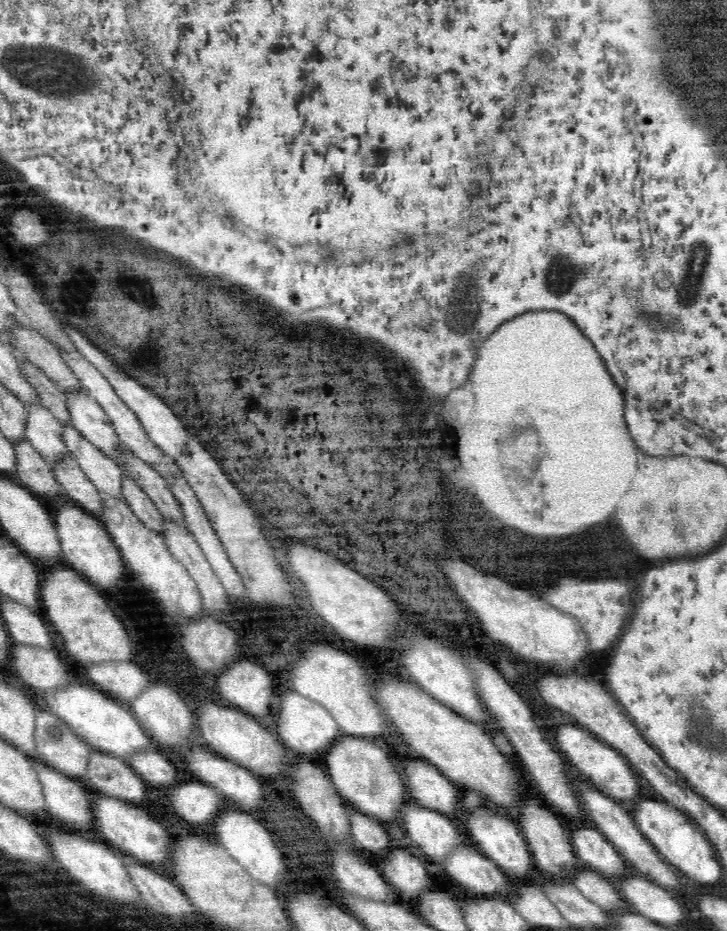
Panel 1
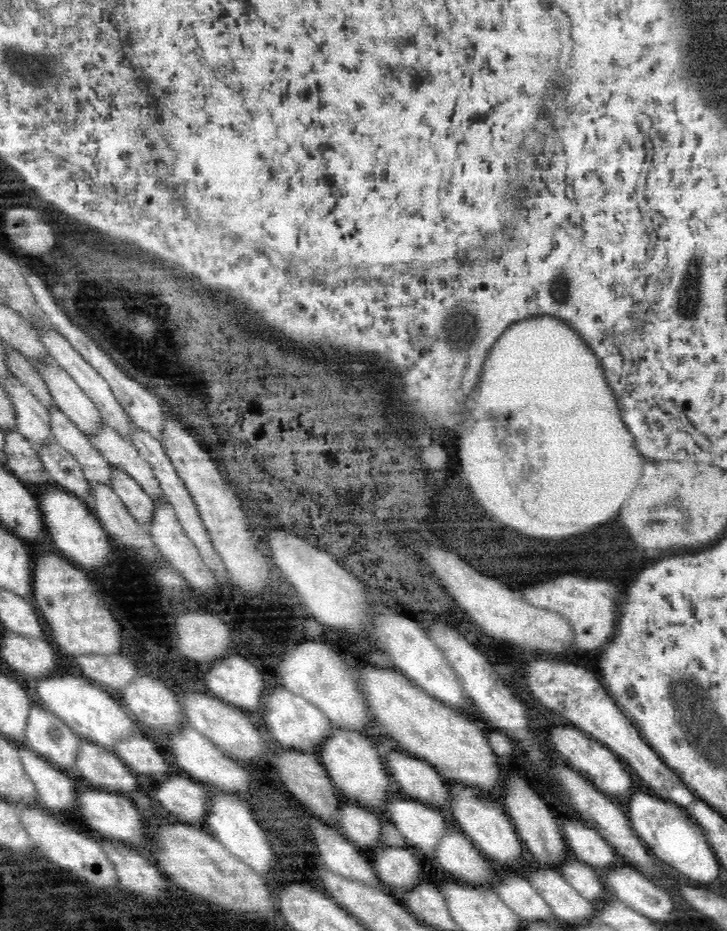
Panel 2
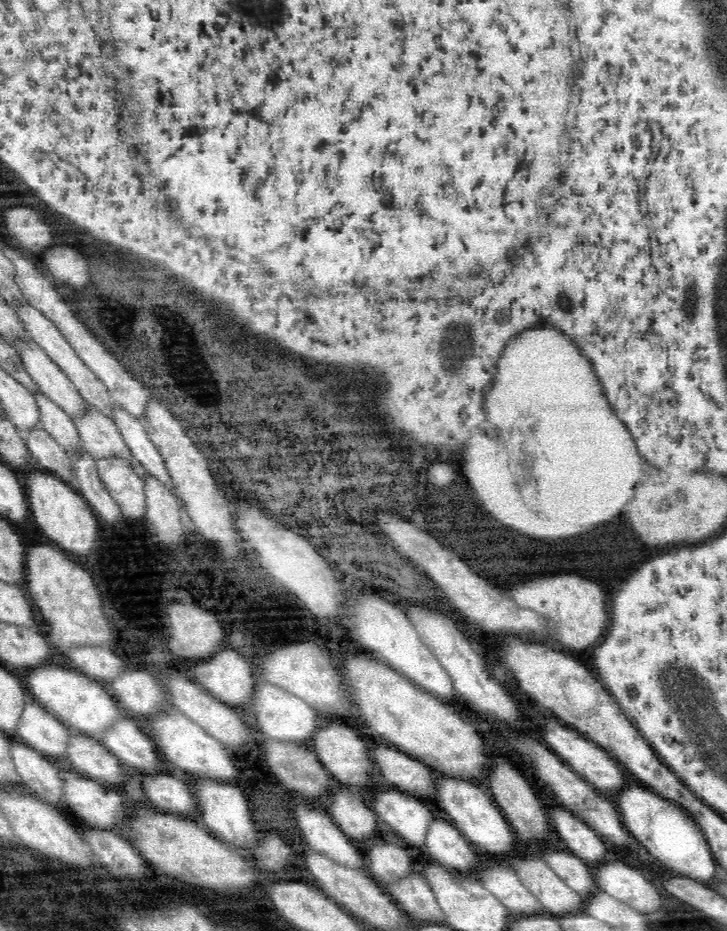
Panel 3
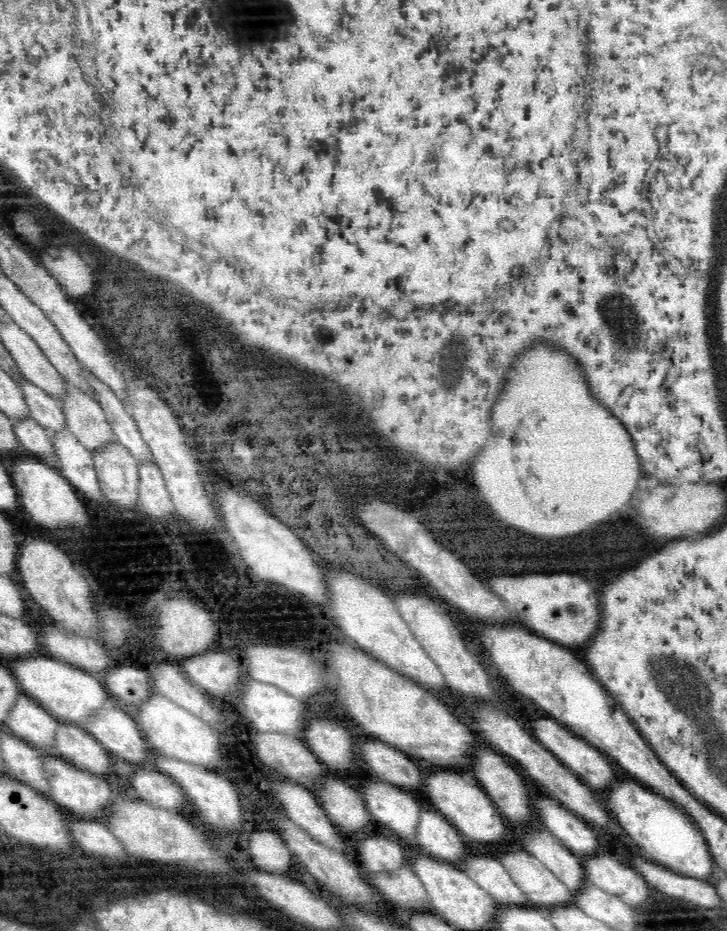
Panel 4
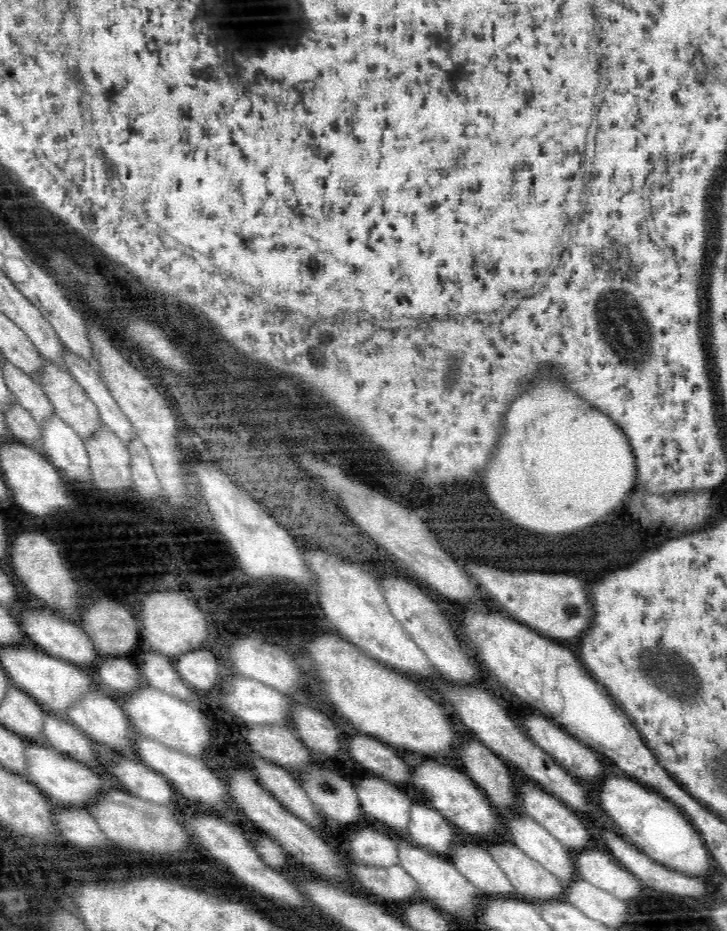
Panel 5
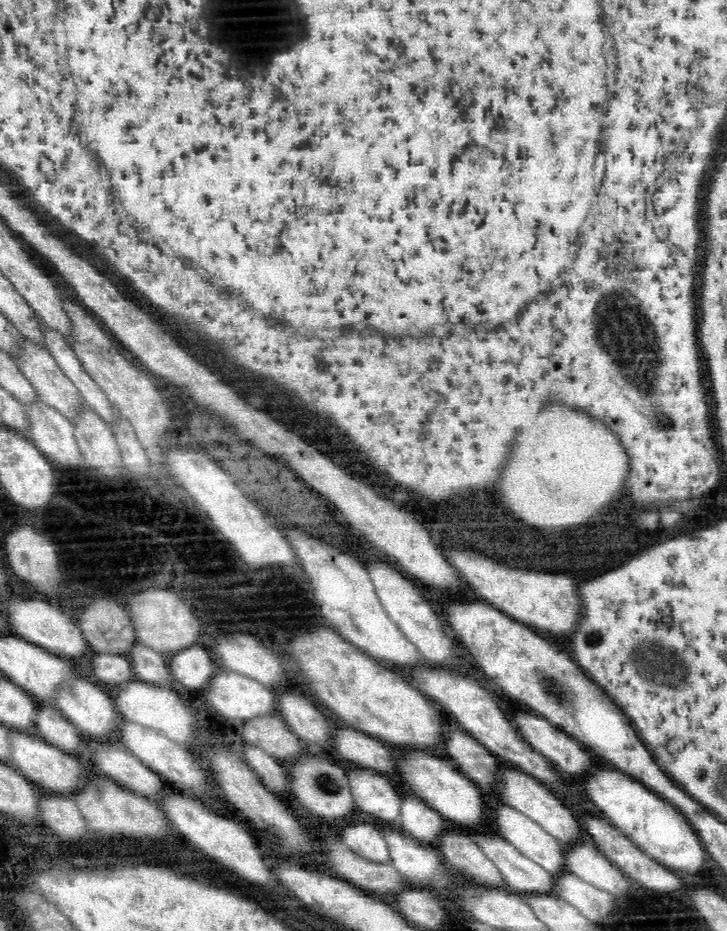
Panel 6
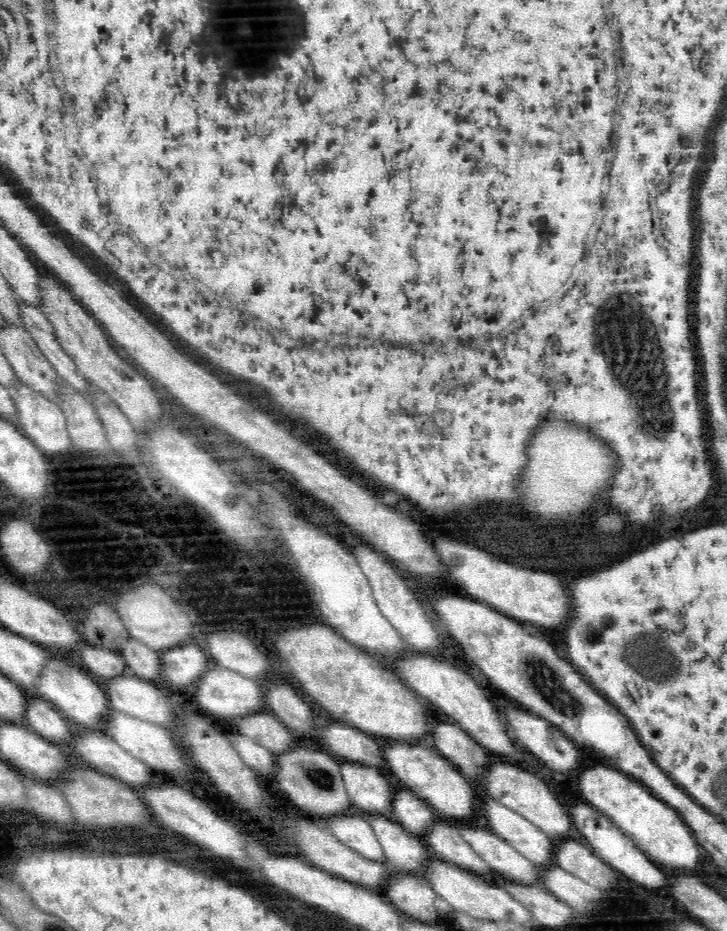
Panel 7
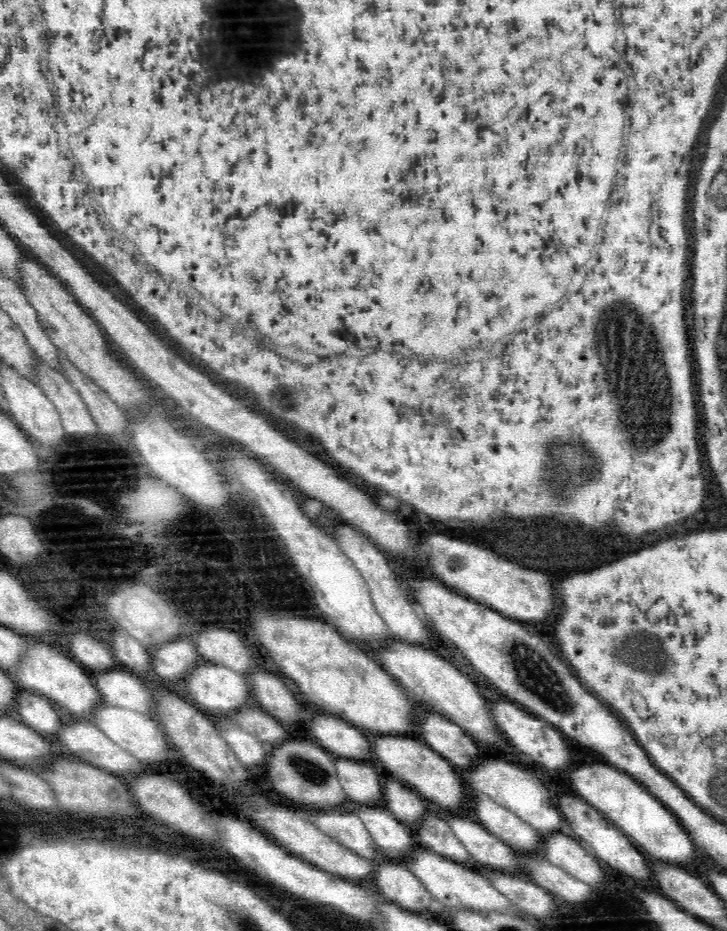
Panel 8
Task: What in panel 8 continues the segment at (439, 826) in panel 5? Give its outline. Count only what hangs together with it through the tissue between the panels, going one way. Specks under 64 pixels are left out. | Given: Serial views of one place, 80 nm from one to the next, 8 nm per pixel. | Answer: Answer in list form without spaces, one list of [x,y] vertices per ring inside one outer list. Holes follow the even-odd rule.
[[[386,780],[382,784],[382,798],[388,810],[404,824],[414,824],[426,812],[423,797],[396,780]]]

